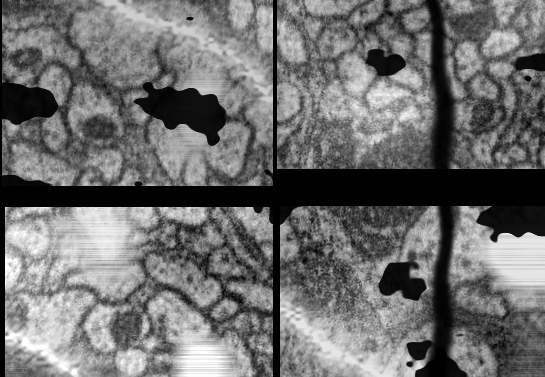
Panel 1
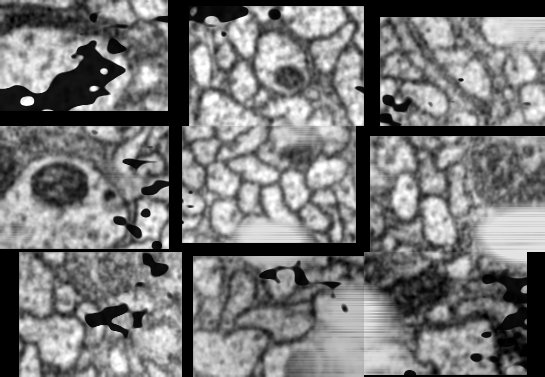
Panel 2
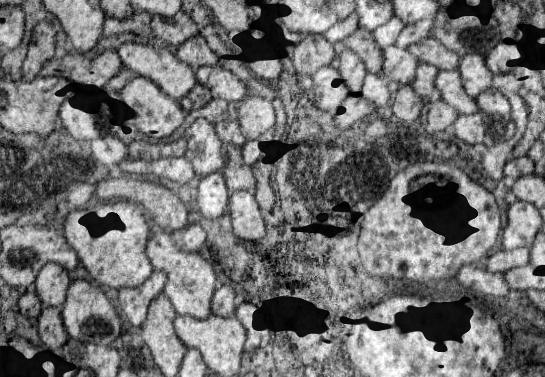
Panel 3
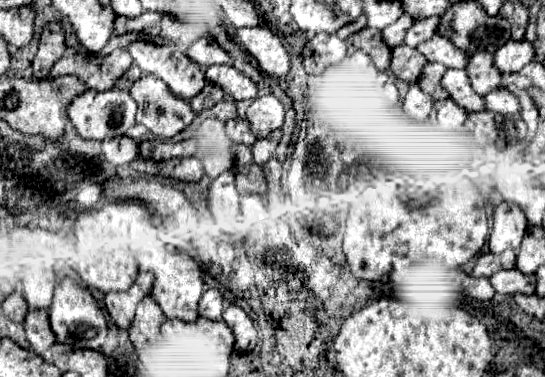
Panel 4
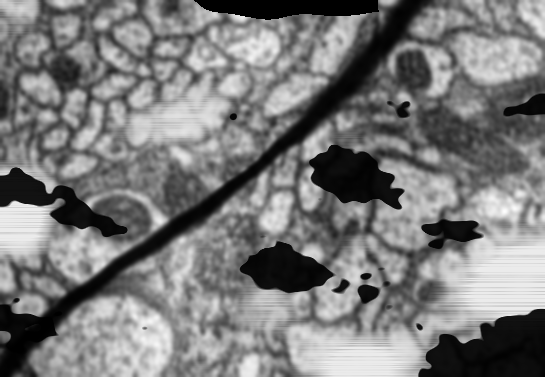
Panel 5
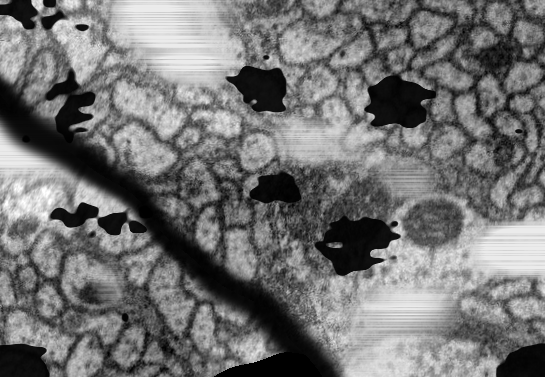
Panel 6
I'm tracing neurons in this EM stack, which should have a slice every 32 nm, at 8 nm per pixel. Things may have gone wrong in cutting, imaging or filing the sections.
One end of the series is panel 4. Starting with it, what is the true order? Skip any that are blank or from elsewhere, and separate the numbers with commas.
4, 3, 1, 6, 2, 5

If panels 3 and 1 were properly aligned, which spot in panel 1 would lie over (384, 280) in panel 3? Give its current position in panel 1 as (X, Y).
(425, 302)

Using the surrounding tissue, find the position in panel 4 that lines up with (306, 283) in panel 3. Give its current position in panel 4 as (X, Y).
(294, 285)

